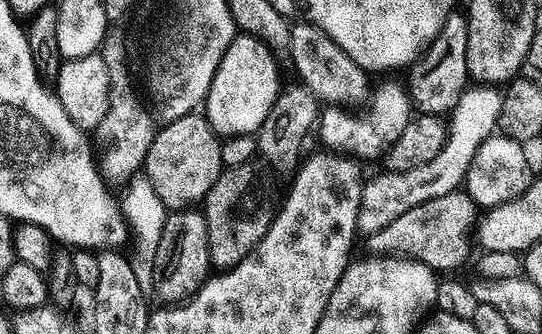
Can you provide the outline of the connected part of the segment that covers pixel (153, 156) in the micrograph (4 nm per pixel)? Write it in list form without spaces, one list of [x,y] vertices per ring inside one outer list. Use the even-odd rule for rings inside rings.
[[[200,113],[178,117],[153,134],[142,171],[147,175],[150,185],[154,185],[158,201],[162,201],[169,212],[195,208],[208,196],[208,190],[214,185],[214,181],[218,181],[224,167],[220,156],[221,144],[216,130]]]

